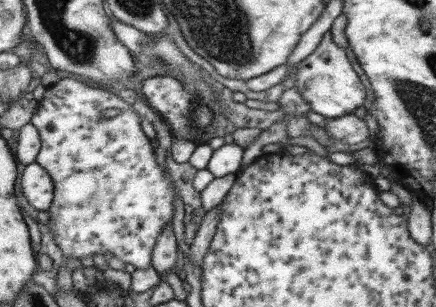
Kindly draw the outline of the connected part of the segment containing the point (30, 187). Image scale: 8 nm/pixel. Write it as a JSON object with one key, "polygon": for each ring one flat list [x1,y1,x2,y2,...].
{"polygon":[[33,162,25,166,21,181,21,191,29,203,39,212,47,212,54,195,52,177,37,162]]}

